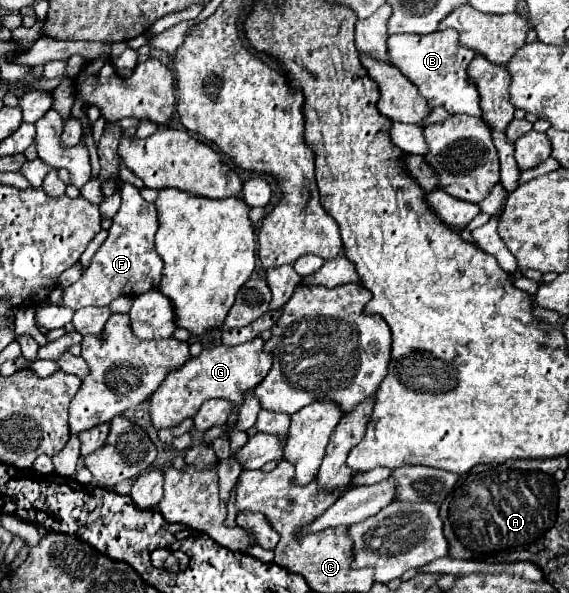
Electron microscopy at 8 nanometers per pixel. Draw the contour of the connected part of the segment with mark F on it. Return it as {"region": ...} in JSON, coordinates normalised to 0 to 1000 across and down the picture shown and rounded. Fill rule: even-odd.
{"region":[[[216,310],[213,347],[199,364],[199,381],[188,405],[163,432],[163,442],[149,455],[149,462],[132,479],[111,489],[107,516],[121,516],[128,523],[149,516],[188,516],[206,499],[241,499],[276,486],[286,455],[286,438],[272,428],[269,418],[269,401],[279,384],[276,374],[279,371],[272,344],[255,341],[234,310]]]}

